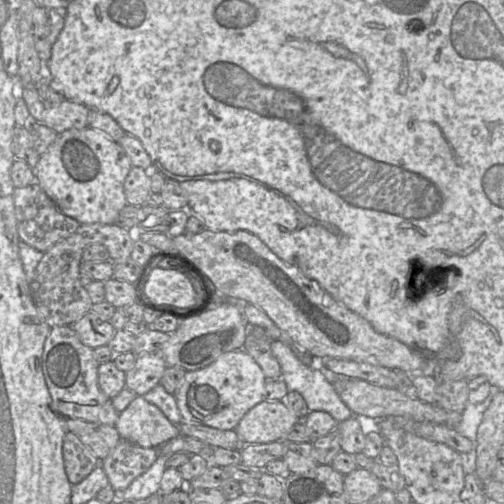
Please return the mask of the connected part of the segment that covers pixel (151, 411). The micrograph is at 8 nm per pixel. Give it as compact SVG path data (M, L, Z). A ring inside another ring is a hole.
M137 396L128 407L119 414L115 424L120 437L143 448L155 448L180 435L178 425L174 425L156 405Z

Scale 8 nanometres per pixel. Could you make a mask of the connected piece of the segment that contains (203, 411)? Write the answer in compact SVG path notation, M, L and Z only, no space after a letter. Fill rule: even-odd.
M240 349L222 354L205 368L187 371L174 397L184 422L234 430L245 414L264 400L266 382L259 364Z

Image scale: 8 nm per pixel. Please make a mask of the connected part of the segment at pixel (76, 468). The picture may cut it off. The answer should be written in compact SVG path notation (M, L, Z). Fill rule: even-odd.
M67 432L65 435L62 451L66 475L72 485L84 480L100 463L90 449L72 432Z

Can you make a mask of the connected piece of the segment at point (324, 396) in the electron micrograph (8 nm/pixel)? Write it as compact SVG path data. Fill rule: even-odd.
M273 341L271 350L281 366L281 379L286 383L288 392L299 392L306 401L309 411L324 411L329 413L338 423L353 416L348 406L342 401L332 384L332 376L319 364L306 365L281 341Z

